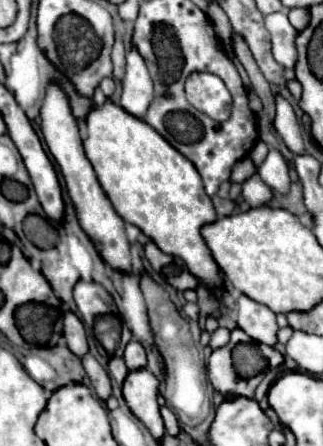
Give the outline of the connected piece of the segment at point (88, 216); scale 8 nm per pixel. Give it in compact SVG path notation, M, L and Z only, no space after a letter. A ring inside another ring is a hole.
M54 83L48 85L46 97L44 97L44 105L42 105L42 111L40 111L40 129L44 133L44 141L46 141L52 157L56 159L56 163L58 163L62 175L64 175L66 189L68 189L68 195L74 203L74 211L76 211L80 227L84 229L84 233L94 243L100 243L100 257L102 257L104 263L108 263L108 267L112 267L120 273L132 273L130 243L126 239L124 221L120 219L120 215L116 215L112 203L108 201L108 197L104 195L100 183L96 179L96 173L94 173L92 165L88 163L88 159L84 155L78 123L72 117L66 93Z

